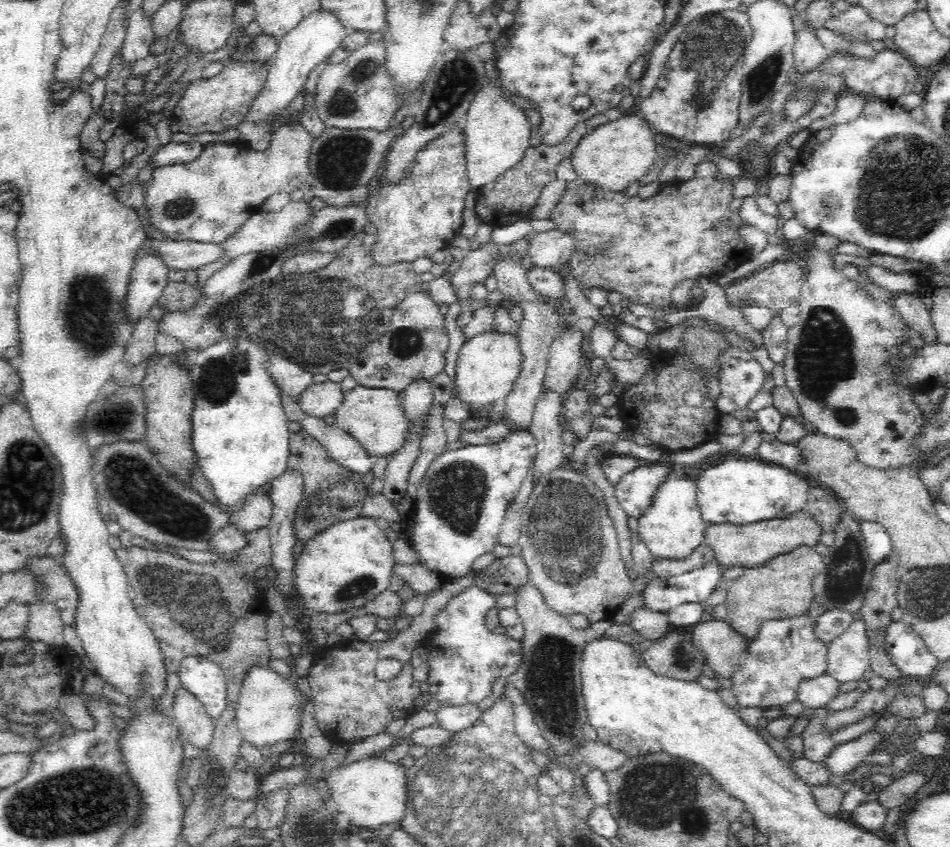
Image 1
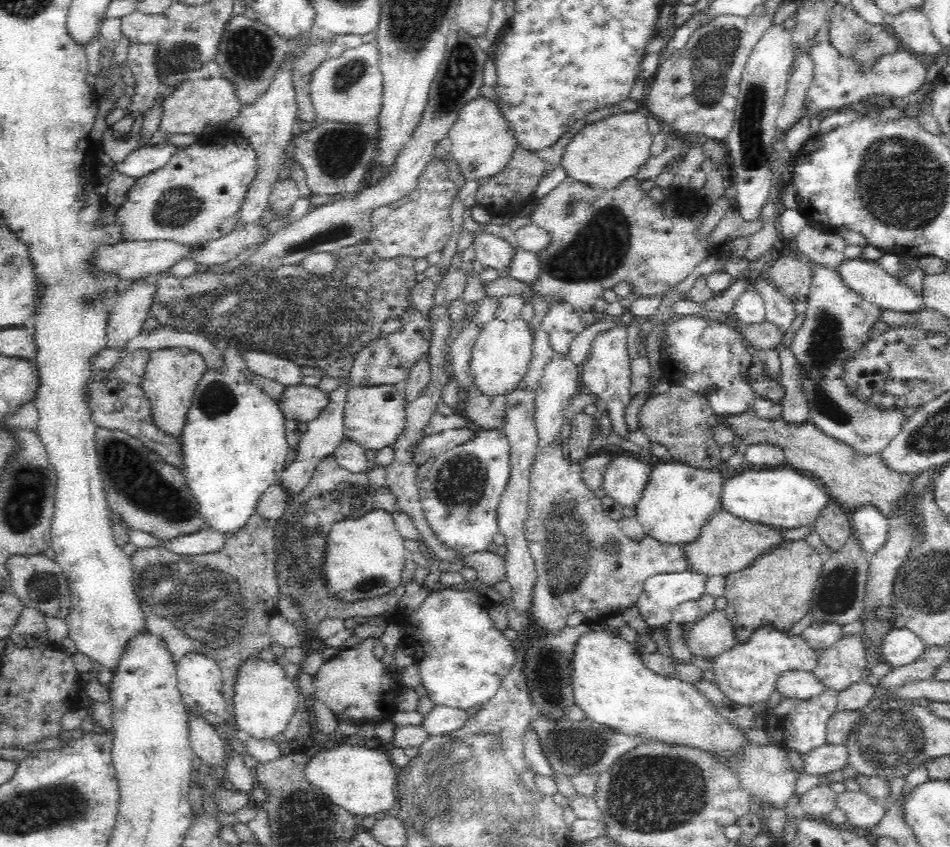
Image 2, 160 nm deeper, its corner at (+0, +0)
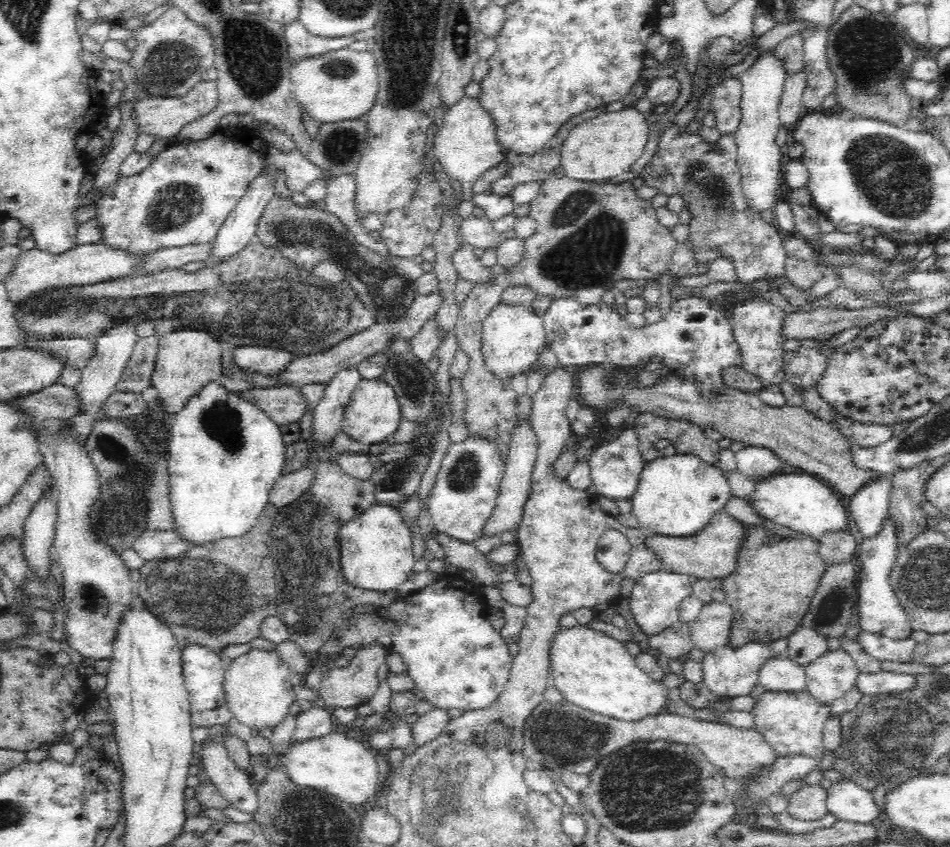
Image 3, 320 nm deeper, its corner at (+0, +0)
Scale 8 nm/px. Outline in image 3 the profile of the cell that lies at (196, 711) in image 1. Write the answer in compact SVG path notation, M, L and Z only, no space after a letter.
M204 742L200 748L201 774L222 791L228 804L253 814L257 807L256 787L247 772L238 771L230 759L224 742Z

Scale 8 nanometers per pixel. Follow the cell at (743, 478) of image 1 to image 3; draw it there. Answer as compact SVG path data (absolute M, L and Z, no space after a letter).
M783 470L777 476L754 480L753 491L745 501L760 518L815 540L824 534L824 531L850 527L848 515L833 490L813 475L801 471Z

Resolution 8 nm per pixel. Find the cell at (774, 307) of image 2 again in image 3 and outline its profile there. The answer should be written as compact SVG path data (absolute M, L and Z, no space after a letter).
M672 123L669 128L666 128L662 131L656 156L654 156L654 158L652 158L652 161L646 165L646 168L644 168L639 177L644 180L644 185L657 189L658 193L666 193L667 196L678 194L684 199L686 208L692 216L692 220L688 224L689 235L687 237L687 240L694 243L694 246L696 246L698 249L718 249L720 250L720 253L722 255L728 255L728 257L732 258L733 262L736 264L735 271L736 276L738 277L737 283L747 284L748 286L750 286L767 281L768 287L770 287L770 291L778 292L778 294L780 294L780 296L784 298L784 302L786 302L786 304L788 304L790 308L794 308L794 310L798 310L798 308L804 308L804 306L806 306L806 302L809 302L808 296L804 292L794 289L794 286L788 281L788 278L786 278L785 260L787 255L785 254L785 250L783 249L782 234L778 231L778 228L774 224L765 223L758 213L749 210L748 205L746 205L746 199L744 199L744 195L742 194L742 187L740 187L741 175L738 171L737 154L738 151L736 151L736 143L734 143L734 137L732 137L732 134L721 135L716 144L710 144L708 142L705 142L702 136L700 136L698 133L690 133L686 130L686 127L680 127Z

